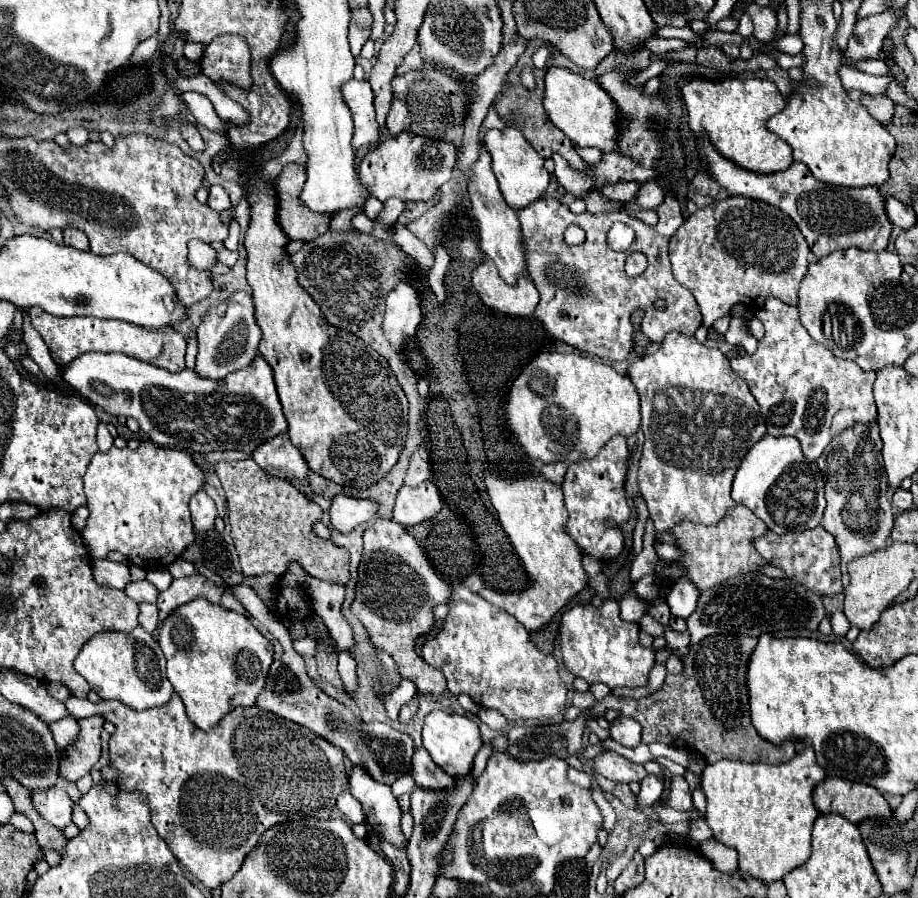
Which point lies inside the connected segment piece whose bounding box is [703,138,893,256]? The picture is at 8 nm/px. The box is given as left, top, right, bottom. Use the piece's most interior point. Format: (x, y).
(831, 218)

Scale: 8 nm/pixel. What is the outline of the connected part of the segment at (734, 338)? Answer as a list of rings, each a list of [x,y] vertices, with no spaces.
[[[731,318],[731,326],[723,334],[723,338],[725,338],[725,342],[729,342],[733,346],[743,346],[747,354],[753,354],[757,350],[757,340],[751,336],[749,328],[745,326],[745,322],[741,318]]]

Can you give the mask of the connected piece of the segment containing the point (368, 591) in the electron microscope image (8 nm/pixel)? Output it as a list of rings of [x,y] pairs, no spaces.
[[[375,520],[363,532],[363,556],[359,562],[359,578],[351,612],[367,630],[371,644],[383,652],[389,652],[397,664],[399,676],[413,680],[417,688],[413,700],[399,710],[399,722],[403,724],[415,716],[419,696],[441,694],[447,690],[445,676],[425,664],[425,660],[415,652],[417,638],[425,636],[435,624],[431,610],[431,602],[419,602],[419,544],[401,524],[393,520]]]

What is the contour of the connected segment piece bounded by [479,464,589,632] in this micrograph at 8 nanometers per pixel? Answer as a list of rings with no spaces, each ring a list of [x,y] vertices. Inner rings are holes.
[[[533,464],[531,474],[519,474],[517,478],[505,478],[499,472],[487,472],[485,484],[491,504],[499,514],[499,522],[531,582],[527,588],[515,592],[499,592],[501,596],[493,596],[493,592],[489,592],[485,586],[479,590],[479,596],[513,614],[527,632],[537,632],[547,626],[551,618],[589,584],[587,572],[581,566],[581,550],[577,542],[573,542],[573,538],[565,532],[569,516],[563,504],[561,486],[541,478],[539,464]]]

